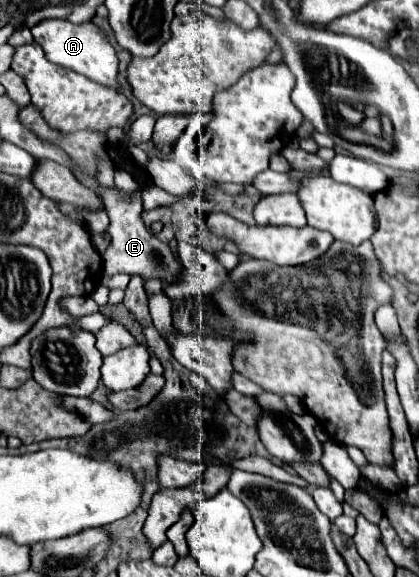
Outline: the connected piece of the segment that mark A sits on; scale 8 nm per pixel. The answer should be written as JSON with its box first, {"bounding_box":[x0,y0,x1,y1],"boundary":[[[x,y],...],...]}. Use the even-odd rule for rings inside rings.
{"bounding_box":[31,19,119,91],"boundary":[[[51,19],[51,21],[41,21],[37,27],[31,27],[31,33],[33,33],[33,39],[45,49],[45,55],[49,61],[59,63],[61,67],[73,69],[99,85],[119,91],[119,81],[117,81],[119,59],[113,47],[109,45],[105,33],[93,21],[87,21],[83,25],[71,25],[71,21]]]}

